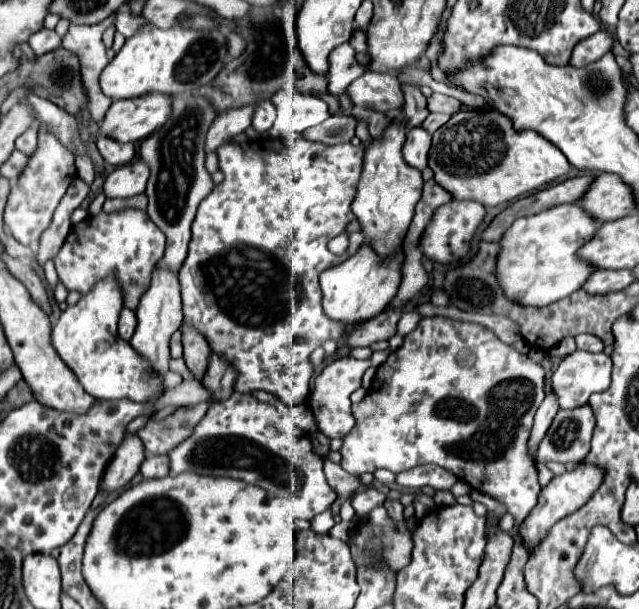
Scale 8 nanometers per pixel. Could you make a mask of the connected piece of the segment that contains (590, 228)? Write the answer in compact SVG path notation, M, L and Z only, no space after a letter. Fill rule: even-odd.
M564 203L530 217L516 219L498 241L496 279L506 299L518 305L544 307L578 291L592 273L588 263L576 259L576 251L596 233L596 223L574 203Z

